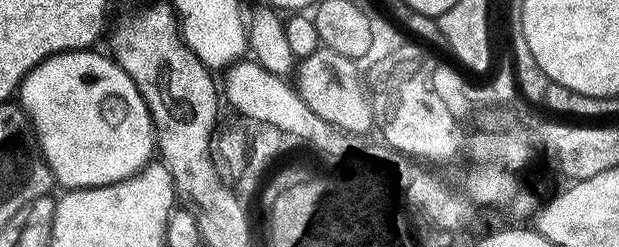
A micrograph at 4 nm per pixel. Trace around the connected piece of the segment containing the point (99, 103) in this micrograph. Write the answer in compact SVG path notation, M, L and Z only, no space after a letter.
M100 50L63 52L61 56L51 56L25 78L18 93L18 103L34 129L39 151L59 187L61 184L64 190L104 188L107 184L116 184L116 176L124 178L120 168L116 168L116 172L108 172L108 164L104 164L104 160L108 160L108 152L116 152L116 148L120 148L120 132L128 128L128 116L132 116L128 108L116 108L116 100L124 104L124 92L128 92L128 96L136 96L138 88L111 55L104 53L103 56Z

